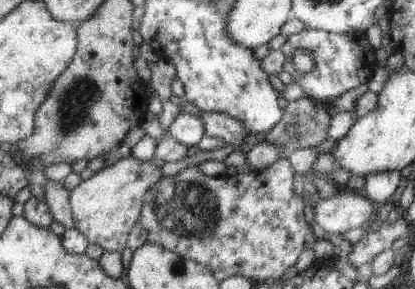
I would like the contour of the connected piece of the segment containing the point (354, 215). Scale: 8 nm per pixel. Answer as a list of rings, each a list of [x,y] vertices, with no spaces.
[[[340,188],[339,192],[329,198],[321,198],[314,207],[314,221],[329,234],[344,234],[345,231],[350,231],[359,227],[367,227],[367,225],[375,217],[376,205],[370,202],[365,195],[355,193]]]

